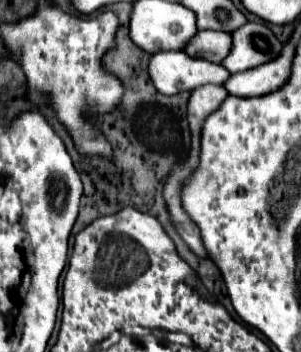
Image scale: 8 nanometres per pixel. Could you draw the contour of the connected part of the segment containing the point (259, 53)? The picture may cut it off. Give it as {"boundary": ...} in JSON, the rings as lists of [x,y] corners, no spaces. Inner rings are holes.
{"boundary":[[[249,22],[233,34],[233,50],[223,66],[231,74],[245,72],[279,58],[281,52],[283,42],[267,26]]]}

